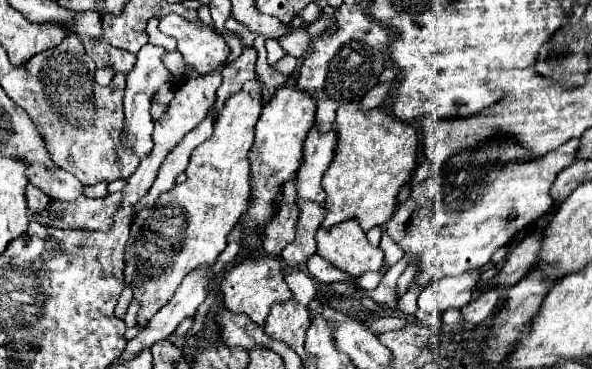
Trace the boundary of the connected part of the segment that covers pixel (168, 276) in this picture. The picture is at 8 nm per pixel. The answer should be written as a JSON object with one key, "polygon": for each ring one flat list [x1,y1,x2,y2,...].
{"polygon":[[252,79,238,91,238,95,232,95,226,99,226,107,218,113,214,121,214,133,208,141,198,145,192,151,190,163,186,167,188,179,182,185,174,185,170,191,160,195,156,201,156,207,142,209,130,227,130,243,126,245,126,285,134,289,134,297,140,301,142,309,138,313,138,325,146,325,152,315,164,307,176,287,182,283,182,279,194,271,200,265,212,265,216,257,226,249,226,237,232,231,232,227,238,223,242,211,248,207,250,197,250,147,254,145,254,125,260,117,264,99,262,99,262,85,258,79]]}

